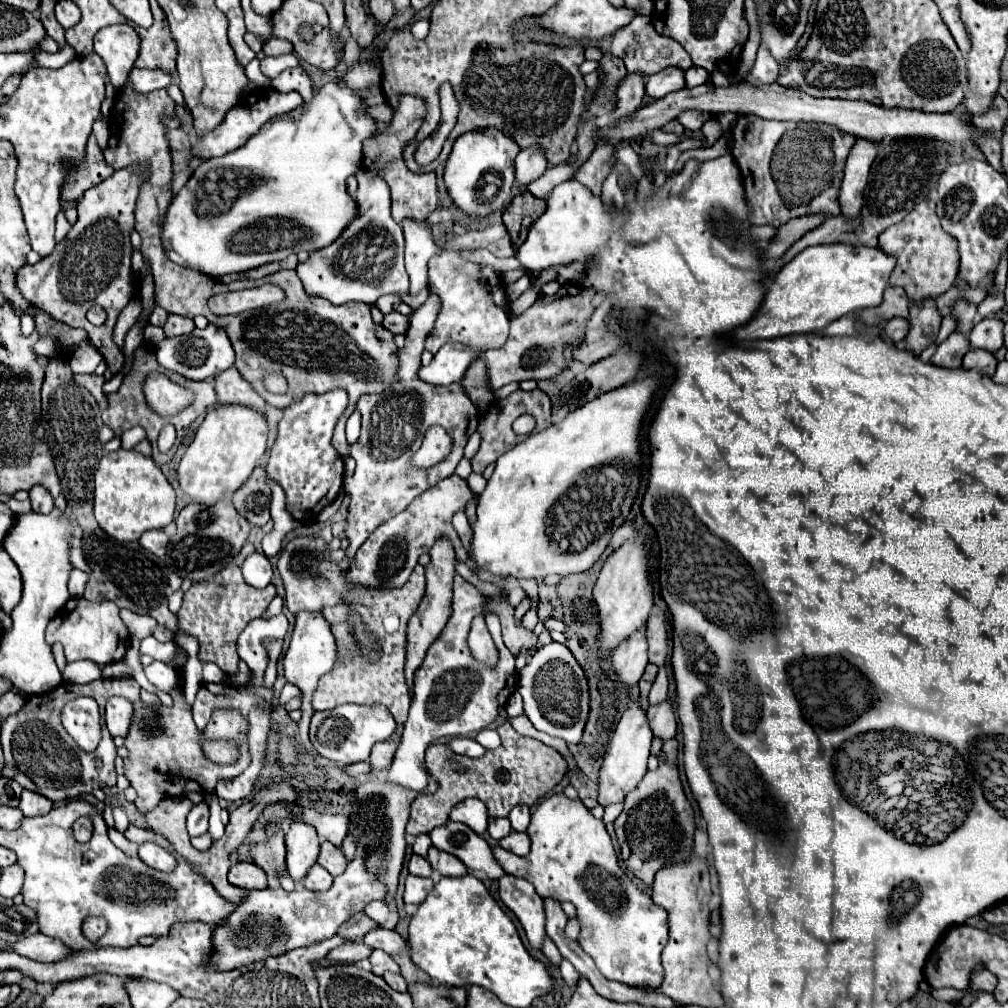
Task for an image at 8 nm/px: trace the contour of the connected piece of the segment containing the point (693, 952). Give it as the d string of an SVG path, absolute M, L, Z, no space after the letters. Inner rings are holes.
M691 857L685 865L669 865L661 869L655 875L655 883L651 889L651 899L657 907L663 907L667 911L667 921L669 921L669 943L663 949L663 967L665 967L665 979L659 987L645 987L641 985L645 993L661 993L673 999L677 1005L701 1005L701 1007L723 1007L723 997L713 985L707 965L709 965L709 955L707 955L707 943L711 939L709 935L709 899L711 899L711 883L709 883L709 869L705 859Z

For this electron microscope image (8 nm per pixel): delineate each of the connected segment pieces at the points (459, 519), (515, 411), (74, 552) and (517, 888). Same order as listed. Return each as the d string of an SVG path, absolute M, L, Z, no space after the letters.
M457 511L455 515L453 515L453 527L455 527L455 531L459 533L459 537L461 537L461 541L463 541L463 547L467 549L469 547L469 521L467 521L467 515L465 515L465 511Z
M517 389L517 391L511 393L509 397L505 397L505 399L501 399L501 401L495 401L495 403L489 407L485 419L479 421L481 447L479 447L477 455L471 459L471 465L473 465L473 471L475 471L475 473L483 473L483 469L485 469L489 463L495 463L505 451L513 449L515 445L519 445L519 443L525 439L525 435L515 435L513 429L511 429L511 423L513 423L519 415L523 415L523 413L529 413L529 415L533 415L533 417L537 419L535 433L547 429L547 427L551 425L551 401L549 401L549 397L547 397L543 391L539 391L539 389L533 389L533 391L521 391L521 389Z
M71 549L71 563L77 567L77 569L81 569L81 571L85 571L85 573L91 573L91 567L87 565L87 559L85 559L85 555L81 553L81 549Z
M503 875L499 879L499 897L521 921L525 935L533 949L543 949L545 941L545 917L543 899L537 895L533 885L525 879L513 875Z

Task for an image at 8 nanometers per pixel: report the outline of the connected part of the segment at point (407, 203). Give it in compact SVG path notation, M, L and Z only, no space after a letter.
M403 95L399 99L399 105L393 109L393 119L391 123L379 131L377 135L369 137L363 141L363 169L371 171L377 169L381 173L381 177L385 179L385 183L389 185L389 193L391 193L391 217L401 223L403 219L411 219L411 221L423 221L431 211L435 211L437 207L437 177L435 173L411 173L409 169L405 169L405 163L401 161L401 149L405 147L405 143L409 143L417 129L421 127L421 121L427 113L427 105L425 101L421 101L421 97L413 97L413 95Z

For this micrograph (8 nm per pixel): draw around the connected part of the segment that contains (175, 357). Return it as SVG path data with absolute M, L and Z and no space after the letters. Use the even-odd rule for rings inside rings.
M209 323L205 329L193 329L187 335L179 335L173 339L163 339L157 343L157 361L171 371L185 375L187 379L211 379L217 373L229 369L235 361L235 353L227 339L223 327Z

